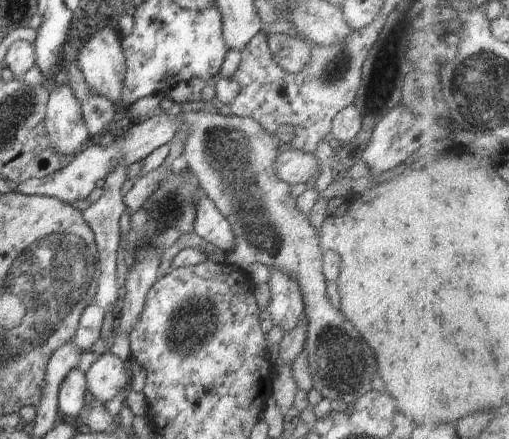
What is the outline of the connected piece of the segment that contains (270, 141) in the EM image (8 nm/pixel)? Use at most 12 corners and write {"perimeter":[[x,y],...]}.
{"perimeter":[[186,112],[183,155],[230,222],[228,263],[299,285],[313,388],[372,390],[372,349],[326,294],[282,150],[252,118]]}

